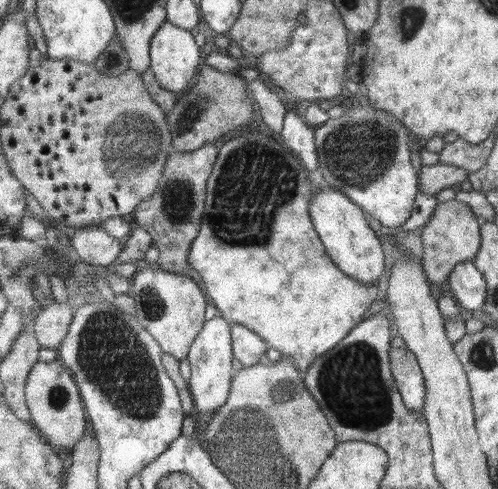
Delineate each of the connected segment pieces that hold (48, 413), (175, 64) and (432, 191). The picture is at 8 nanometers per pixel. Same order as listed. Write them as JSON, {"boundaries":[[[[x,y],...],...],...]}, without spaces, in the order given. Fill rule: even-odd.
{"boundaries":[[[[38,362],[30,374],[27,383],[27,400],[31,407],[33,420],[45,435],[48,443],[60,451],[75,450],[84,440],[88,429],[87,407],[79,384],[75,380],[75,372],[62,362]]],[[[167,21],[154,37],[151,56],[162,87],[178,95],[190,90],[200,66],[200,48],[194,44],[191,30]]],[[[438,163],[435,166],[422,165],[417,176],[419,191],[428,196],[435,196],[441,190],[464,182],[468,178],[468,172],[458,166]]]]}

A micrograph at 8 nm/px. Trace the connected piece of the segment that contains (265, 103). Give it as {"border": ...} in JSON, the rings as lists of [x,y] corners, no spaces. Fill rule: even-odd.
{"border":[[[264,78],[256,81],[249,81],[252,86],[252,95],[256,99],[256,104],[260,108],[262,122],[275,133],[281,133],[283,129],[283,120],[286,116],[284,104],[276,95],[276,92],[267,87],[267,81]]]}

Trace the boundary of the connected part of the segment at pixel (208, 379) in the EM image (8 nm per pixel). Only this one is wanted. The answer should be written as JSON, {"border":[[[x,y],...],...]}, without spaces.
{"border":[[[218,314],[208,320],[200,330],[195,341],[192,343],[192,350],[188,357],[192,368],[192,379],[190,387],[192,388],[192,399],[194,407],[201,413],[201,419],[210,423],[214,412],[229,400],[233,386],[234,356],[232,356],[232,338],[231,328],[226,324],[226,319]]]}

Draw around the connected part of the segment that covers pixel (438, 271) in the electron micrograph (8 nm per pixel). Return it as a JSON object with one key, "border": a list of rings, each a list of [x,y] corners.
{"border":[[[455,198],[436,205],[426,227],[422,230],[423,269],[431,284],[443,289],[450,271],[456,264],[474,260],[481,243],[480,223],[470,206]]]}

